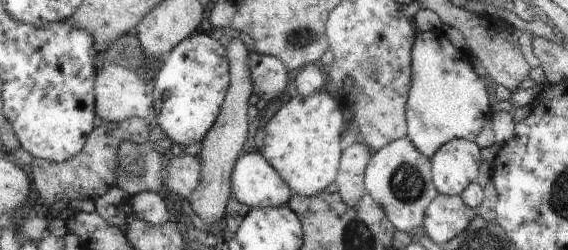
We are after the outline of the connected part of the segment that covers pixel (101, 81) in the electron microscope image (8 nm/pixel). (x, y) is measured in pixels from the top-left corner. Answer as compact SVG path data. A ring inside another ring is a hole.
M106 52L97 53L96 63L98 65L98 115L111 123L123 123L124 121L134 119L134 117L144 119L150 127L150 143L158 150L168 152L172 141L158 122L158 112L154 108L155 83L143 83L135 75L135 69L119 65L117 61L109 58Z

